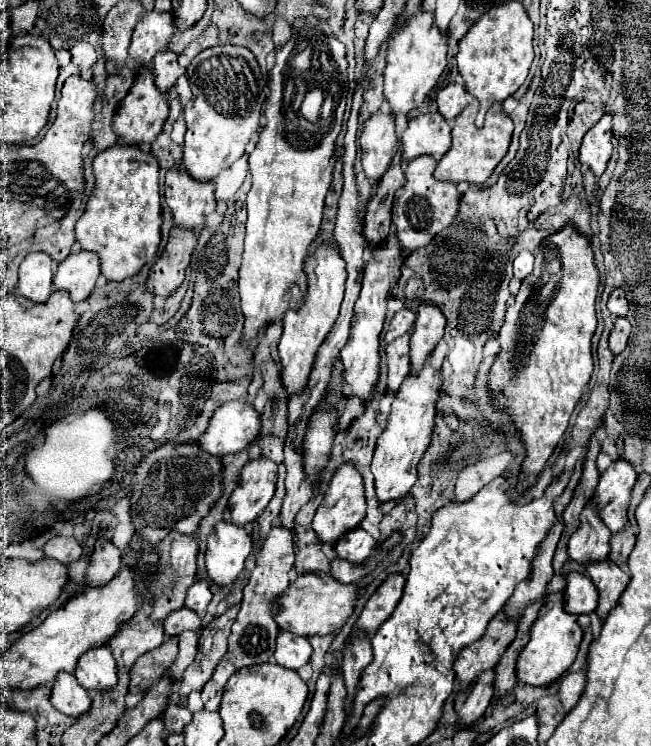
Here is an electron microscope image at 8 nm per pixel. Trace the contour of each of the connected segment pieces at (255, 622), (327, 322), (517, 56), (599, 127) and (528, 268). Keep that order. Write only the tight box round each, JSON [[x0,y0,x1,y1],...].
[[201,525,295,711],[279,243,347,395],[457,1,533,127],[579,117,613,177],[513,251,533,279]]

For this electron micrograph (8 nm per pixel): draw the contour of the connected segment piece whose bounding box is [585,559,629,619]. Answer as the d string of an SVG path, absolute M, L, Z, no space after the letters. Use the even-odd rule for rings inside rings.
M611 559L587 561L585 567L587 567L591 581L599 589L597 613L601 615L601 619L605 619L607 613L617 605L617 599L621 597L625 587L629 585L629 575L619 565L615 565Z

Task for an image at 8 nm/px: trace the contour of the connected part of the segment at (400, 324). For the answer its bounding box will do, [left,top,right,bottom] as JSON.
[387,309,415,343]

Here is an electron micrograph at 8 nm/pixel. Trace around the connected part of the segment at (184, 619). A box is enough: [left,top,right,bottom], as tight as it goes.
[165,607,201,637]

